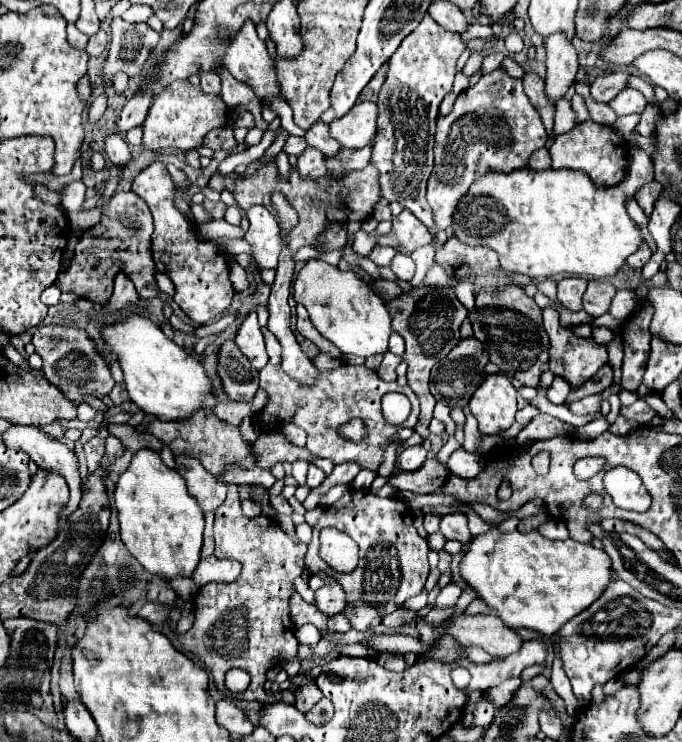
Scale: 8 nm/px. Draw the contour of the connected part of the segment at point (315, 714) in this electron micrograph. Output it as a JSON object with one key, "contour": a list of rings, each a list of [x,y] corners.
{"contour":[[[322,697],[322,699],[306,713],[306,719],[308,719],[310,723],[314,723],[314,725],[322,725],[322,723],[330,721],[332,715],[334,715],[334,707],[332,707],[330,699]]]}

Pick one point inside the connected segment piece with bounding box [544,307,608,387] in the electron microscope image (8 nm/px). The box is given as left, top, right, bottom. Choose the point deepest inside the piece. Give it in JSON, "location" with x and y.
{"location":[575,359]}

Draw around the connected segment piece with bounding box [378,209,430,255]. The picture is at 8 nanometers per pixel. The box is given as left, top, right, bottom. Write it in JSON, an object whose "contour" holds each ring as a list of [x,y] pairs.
{"contour":[[[404,209],[398,217],[394,217],[392,231],[388,235],[382,235],[378,243],[394,246],[402,255],[412,255],[414,249],[430,243],[430,233],[408,209]]]}

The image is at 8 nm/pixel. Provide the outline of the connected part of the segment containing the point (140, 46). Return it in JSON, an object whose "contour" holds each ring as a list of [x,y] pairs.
{"contour":[[[120,17],[112,21],[110,33],[112,41],[104,61],[104,83],[112,83],[114,75],[120,71],[128,77],[142,75],[160,33],[156,33],[148,23],[126,23]]]}

